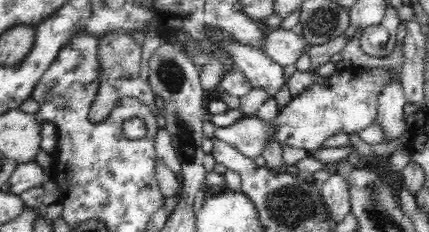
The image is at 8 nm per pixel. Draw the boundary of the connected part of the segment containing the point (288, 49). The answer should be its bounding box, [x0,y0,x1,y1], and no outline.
[260,28,308,67]

